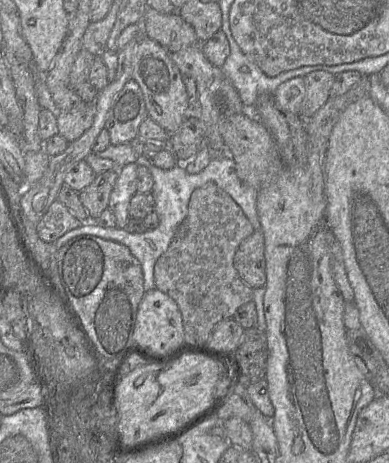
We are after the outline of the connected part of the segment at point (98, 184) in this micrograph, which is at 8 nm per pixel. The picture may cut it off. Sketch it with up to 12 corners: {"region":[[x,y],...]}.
{"region":[[118,170],[98,174],[79,192],[89,217],[108,208]]}

